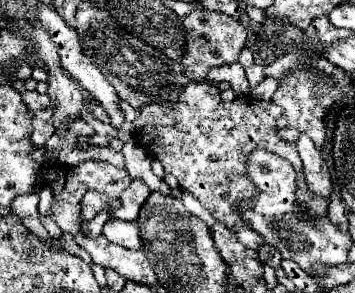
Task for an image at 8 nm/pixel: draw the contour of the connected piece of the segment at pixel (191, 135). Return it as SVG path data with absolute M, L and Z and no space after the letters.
M190 82L184 86L172 108L160 106L156 102L142 106L142 114L138 120L134 120L134 138L162 162L166 172L178 178L180 188L188 190L216 221L223 222L226 215L236 212L240 200L248 200L256 194L256 188L246 176L246 166L250 150L258 146L292 162L296 170L298 204L308 208L310 216L324 216L328 210L328 200L314 196L308 190L296 146L282 142L276 134L276 118L280 114L282 108L274 102L264 102L252 96L240 96L232 102L224 102L220 98L220 90L214 84Z

